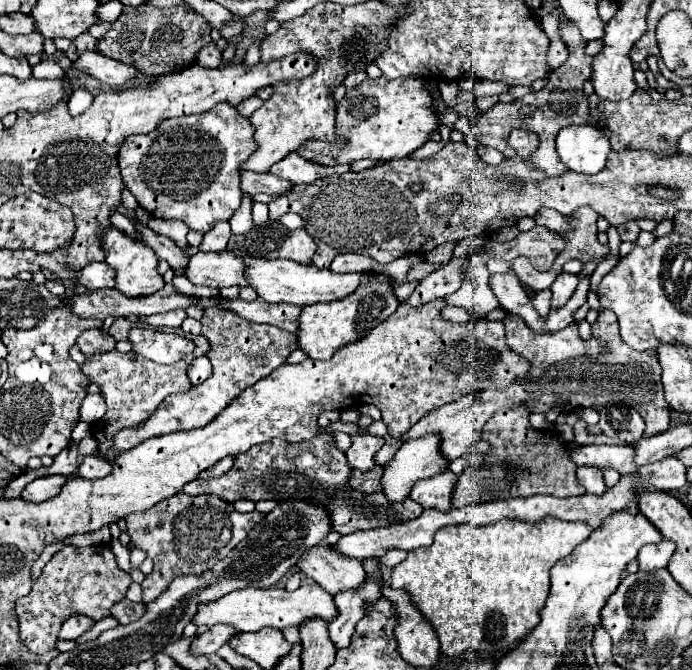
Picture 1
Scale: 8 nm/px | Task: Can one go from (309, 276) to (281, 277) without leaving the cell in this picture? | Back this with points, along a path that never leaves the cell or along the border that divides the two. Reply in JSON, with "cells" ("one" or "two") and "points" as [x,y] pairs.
{"cells":"one","points":[[295,278]]}

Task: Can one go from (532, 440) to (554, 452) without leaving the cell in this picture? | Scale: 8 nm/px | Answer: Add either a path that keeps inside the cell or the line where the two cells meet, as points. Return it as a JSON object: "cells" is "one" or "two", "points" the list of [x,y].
{"cells":"one","points":[[552,445]]}

